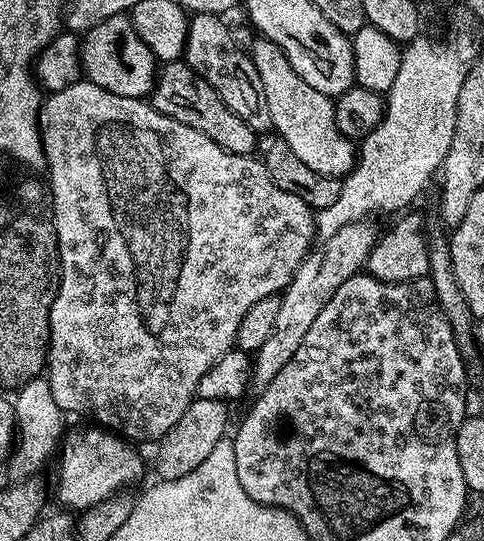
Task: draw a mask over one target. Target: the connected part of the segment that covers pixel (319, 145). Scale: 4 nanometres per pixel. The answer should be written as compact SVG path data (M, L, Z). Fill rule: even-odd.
M261 38L255 41L254 45L249 45L248 51L250 61L256 66L256 74L260 74L260 86L268 102L273 131L284 142L288 142L288 147L311 170L316 170L316 174L345 178L354 168L356 144L340 134L334 117L334 100L320 94L316 86L308 86L308 82L304 82L304 78L292 70L292 62L288 62L284 50L280 50L276 42Z

